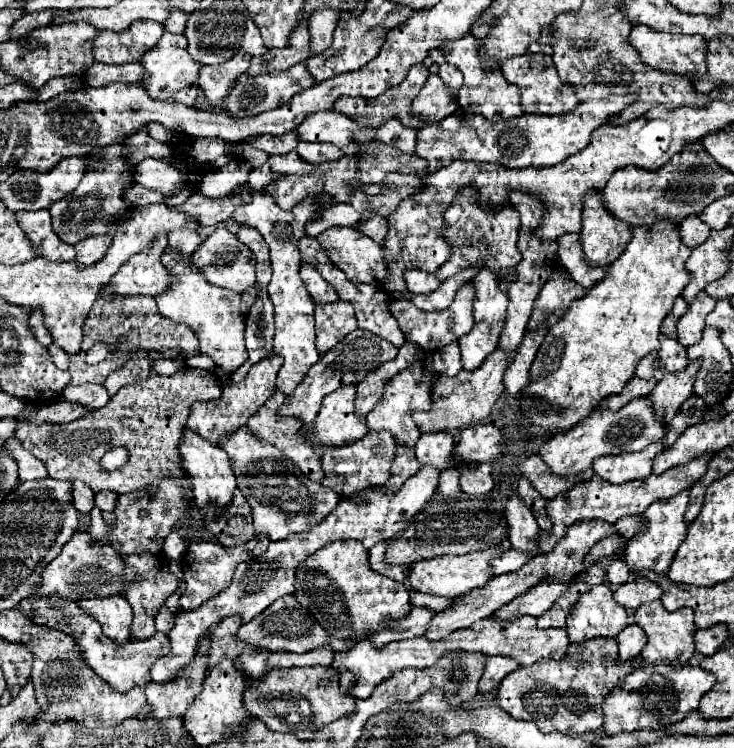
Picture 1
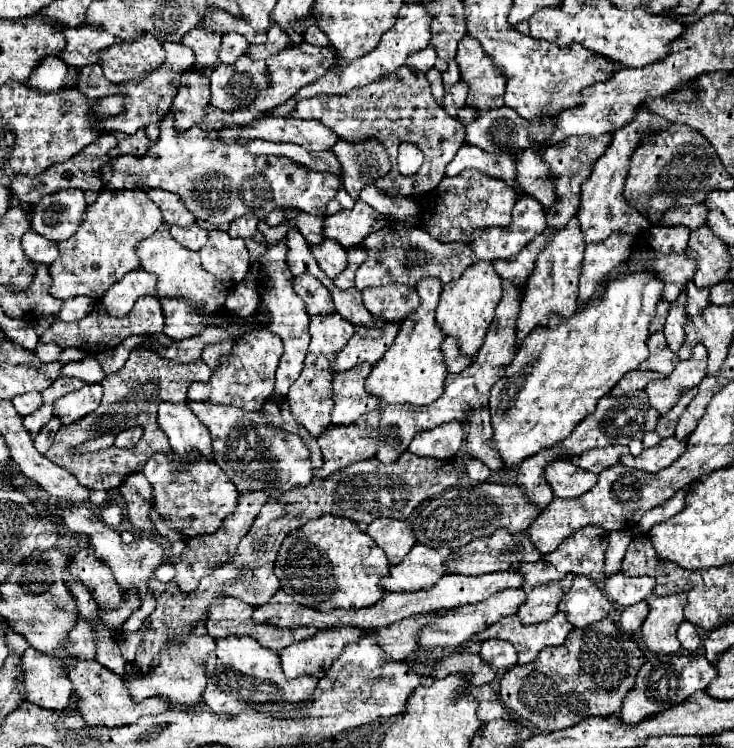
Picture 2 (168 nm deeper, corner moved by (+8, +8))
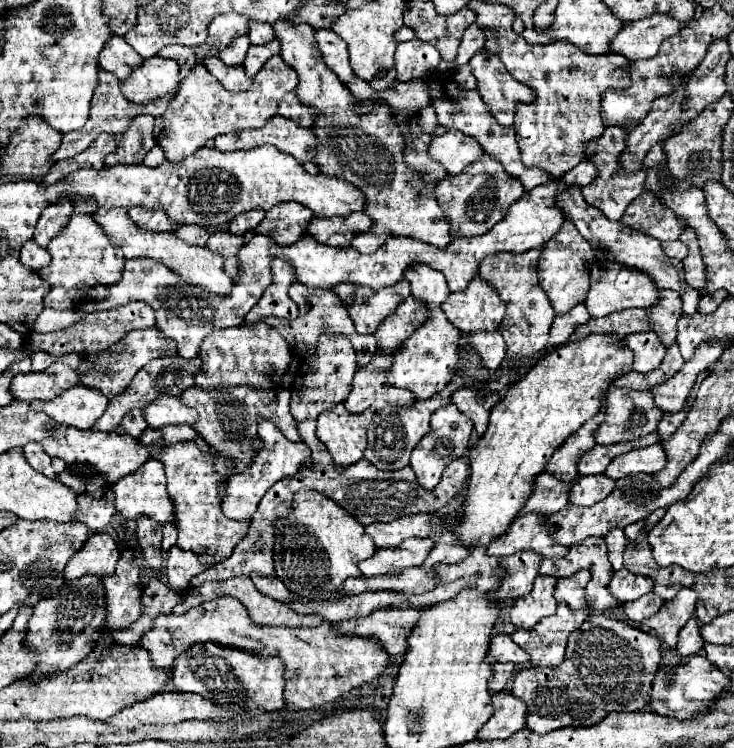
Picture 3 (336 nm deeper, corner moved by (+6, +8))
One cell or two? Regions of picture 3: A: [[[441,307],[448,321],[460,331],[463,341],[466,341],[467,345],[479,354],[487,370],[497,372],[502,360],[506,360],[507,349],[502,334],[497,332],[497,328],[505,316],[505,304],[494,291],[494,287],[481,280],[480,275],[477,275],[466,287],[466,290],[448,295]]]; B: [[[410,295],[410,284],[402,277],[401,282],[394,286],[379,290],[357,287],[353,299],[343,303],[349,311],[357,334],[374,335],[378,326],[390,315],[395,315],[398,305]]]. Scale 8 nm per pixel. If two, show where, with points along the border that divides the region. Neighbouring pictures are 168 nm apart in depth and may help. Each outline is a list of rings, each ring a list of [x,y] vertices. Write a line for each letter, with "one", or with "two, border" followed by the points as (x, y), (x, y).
A: two, border (496, 330), (465, 333), (462, 336)
B: one

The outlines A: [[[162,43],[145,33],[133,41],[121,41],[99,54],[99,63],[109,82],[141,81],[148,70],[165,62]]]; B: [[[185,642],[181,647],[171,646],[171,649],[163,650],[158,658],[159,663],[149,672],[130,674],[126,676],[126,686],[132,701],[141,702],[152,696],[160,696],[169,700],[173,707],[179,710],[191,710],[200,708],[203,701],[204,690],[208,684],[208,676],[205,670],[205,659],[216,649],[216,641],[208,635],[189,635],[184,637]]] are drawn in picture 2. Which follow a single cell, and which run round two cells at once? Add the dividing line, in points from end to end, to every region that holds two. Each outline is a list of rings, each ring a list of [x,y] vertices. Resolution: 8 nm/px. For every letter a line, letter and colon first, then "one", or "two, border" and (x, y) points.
A: one
B: one

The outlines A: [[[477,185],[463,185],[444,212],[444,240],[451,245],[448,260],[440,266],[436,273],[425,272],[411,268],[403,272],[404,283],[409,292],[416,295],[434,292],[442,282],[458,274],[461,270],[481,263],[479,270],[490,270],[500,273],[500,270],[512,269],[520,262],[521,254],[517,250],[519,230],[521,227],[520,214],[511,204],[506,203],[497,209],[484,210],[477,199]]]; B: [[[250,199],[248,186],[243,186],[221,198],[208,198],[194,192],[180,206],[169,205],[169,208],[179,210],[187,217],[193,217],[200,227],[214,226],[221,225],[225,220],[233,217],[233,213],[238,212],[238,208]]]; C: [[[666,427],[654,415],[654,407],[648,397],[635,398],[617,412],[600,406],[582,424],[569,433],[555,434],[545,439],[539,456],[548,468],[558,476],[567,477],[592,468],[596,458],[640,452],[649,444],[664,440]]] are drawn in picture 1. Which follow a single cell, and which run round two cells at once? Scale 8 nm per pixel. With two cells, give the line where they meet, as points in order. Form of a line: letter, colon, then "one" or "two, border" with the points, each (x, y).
A: one
B: one
C: one

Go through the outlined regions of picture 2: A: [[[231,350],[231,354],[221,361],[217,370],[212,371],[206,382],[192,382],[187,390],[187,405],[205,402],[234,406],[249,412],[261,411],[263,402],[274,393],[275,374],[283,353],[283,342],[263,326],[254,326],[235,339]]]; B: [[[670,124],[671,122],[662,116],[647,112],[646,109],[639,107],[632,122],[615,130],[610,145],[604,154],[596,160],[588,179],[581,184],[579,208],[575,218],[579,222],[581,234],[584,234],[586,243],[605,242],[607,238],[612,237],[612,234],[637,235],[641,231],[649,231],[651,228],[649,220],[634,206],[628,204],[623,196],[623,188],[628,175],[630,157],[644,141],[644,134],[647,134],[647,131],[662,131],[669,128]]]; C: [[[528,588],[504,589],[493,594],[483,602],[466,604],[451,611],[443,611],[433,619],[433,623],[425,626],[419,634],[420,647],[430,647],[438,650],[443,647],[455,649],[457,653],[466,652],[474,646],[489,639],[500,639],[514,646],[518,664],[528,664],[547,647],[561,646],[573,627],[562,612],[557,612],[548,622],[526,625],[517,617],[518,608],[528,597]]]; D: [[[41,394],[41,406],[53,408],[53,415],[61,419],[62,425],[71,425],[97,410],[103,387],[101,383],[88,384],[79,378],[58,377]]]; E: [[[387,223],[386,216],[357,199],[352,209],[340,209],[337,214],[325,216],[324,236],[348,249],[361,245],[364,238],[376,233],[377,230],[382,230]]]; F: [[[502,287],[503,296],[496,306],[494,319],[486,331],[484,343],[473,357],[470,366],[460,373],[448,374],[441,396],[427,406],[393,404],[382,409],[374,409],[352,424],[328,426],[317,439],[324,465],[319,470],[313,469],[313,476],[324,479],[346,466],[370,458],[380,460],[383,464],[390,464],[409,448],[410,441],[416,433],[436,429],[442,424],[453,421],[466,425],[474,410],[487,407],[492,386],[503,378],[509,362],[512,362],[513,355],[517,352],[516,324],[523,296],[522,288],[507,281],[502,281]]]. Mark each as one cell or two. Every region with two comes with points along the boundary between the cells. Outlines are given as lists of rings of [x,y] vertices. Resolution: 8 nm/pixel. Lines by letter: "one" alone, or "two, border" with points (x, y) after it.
A: one
B: one
C: two, border (516, 614), (505, 615), (482, 631), (474, 633), (466, 641), (454, 648)
D: two, border (87, 383), (62, 395), (53, 404), (53, 407)
E: one
F: two, border (381, 409), (379, 417), (380, 430), (377, 433), (375, 457)

